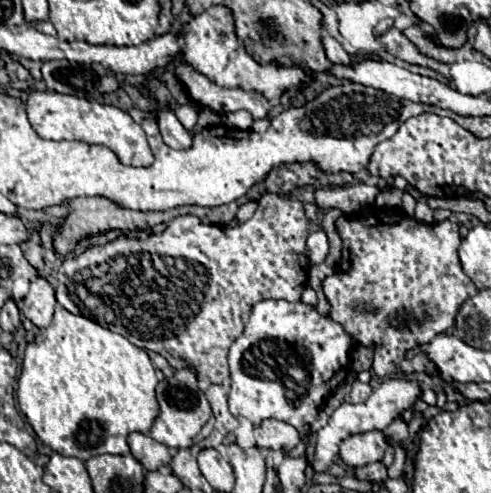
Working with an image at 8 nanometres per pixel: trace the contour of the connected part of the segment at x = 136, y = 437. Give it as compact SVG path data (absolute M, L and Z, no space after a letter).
M134 432L128 436L128 446L132 450L132 456L148 470L160 470L164 466L170 464L172 456L168 452L168 446L156 442L154 438L150 438L148 434L140 434Z

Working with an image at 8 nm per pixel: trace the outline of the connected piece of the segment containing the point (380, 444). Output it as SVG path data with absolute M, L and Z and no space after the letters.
M372 430L364 434L354 434L340 444L340 458L346 466L360 468L372 462L380 462L384 450L388 448L388 440L384 432Z

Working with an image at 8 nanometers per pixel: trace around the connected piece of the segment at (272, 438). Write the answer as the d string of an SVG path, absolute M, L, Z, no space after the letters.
M264 420L260 426L254 428L254 436L256 446L278 452L288 452L300 442L300 432L294 426L278 420Z

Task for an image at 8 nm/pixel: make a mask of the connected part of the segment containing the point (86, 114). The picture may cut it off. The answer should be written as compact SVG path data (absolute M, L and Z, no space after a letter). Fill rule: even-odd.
M30 92L26 100L28 120L38 132L40 138L46 140L78 140L86 144L100 144L110 148L124 166L148 168L154 164L154 156L150 152L146 134L140 124L136 124L128 112L100 102L88 102L78 96L58 94L58 92Z

